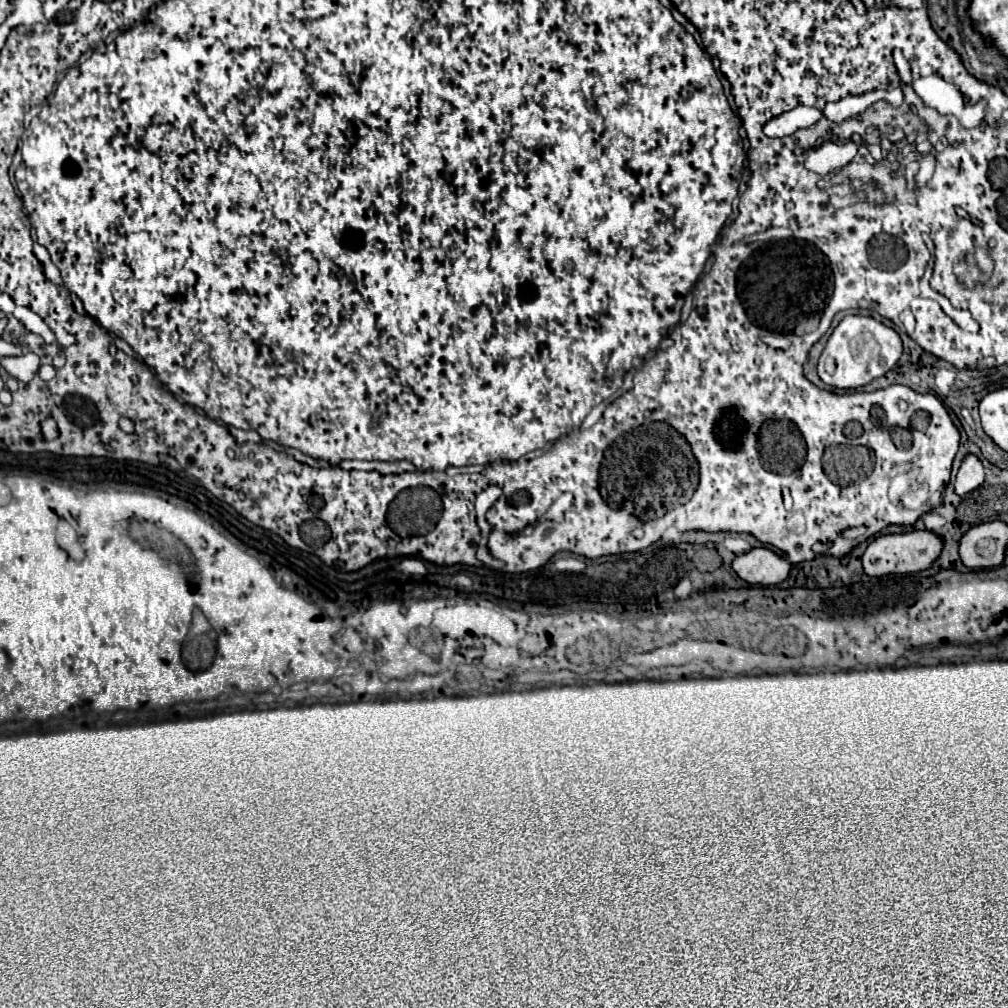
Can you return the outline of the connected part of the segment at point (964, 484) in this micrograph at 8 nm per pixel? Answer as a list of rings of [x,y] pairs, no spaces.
[[[967,454],[955,478],[954,489],[957,495],[964,496],[983,484],[983,464],[977,456]]]

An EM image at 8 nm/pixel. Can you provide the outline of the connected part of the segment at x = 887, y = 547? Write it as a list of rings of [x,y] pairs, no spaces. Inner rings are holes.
[[[913,530],[903,534],[885,534],[875,538],[865,554],[863,554],[863,568],[869,576],[885,576],[885,574],[911,574],[927,570],[941,554],[943,538],[935,532],[927,530]]]

